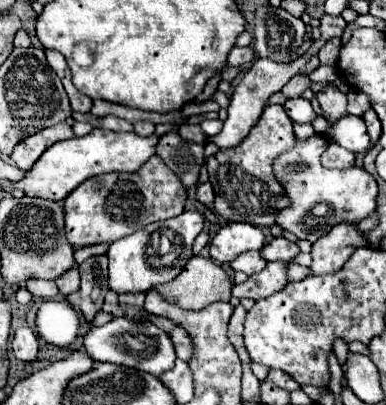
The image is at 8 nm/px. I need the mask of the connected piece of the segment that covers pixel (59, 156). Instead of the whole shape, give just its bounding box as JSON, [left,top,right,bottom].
[17,129,157,201]

